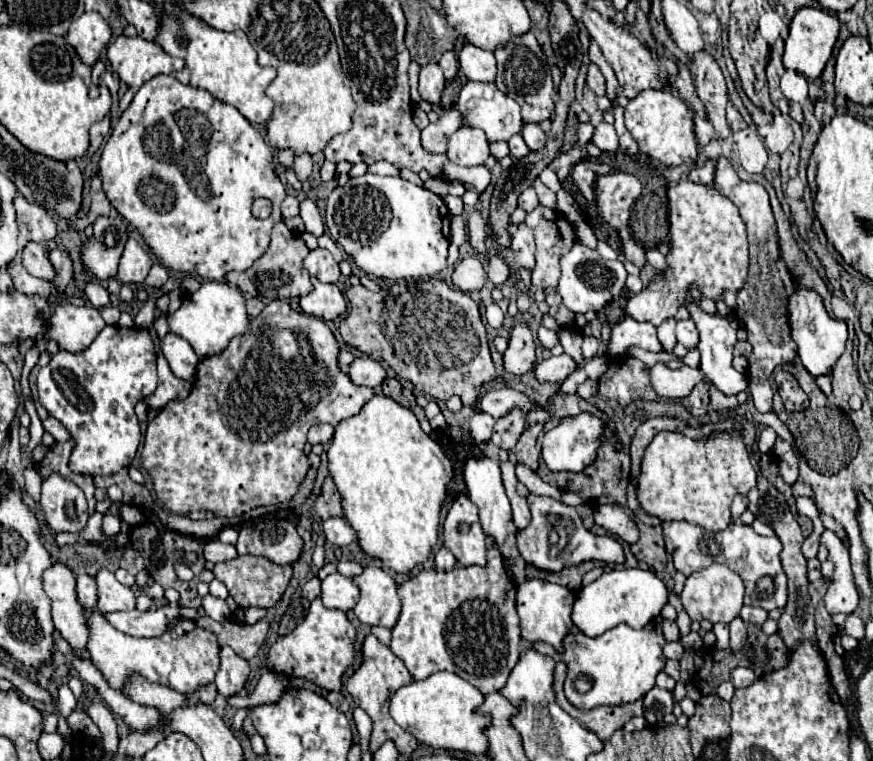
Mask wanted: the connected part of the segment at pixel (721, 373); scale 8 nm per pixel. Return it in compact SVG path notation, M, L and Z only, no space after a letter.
M689 302L687 304L687 310L691 312L691 318L695 320L695 324L699 326L699 334L701 334L701 340L699 340L699 352L701 356L699 368L701 372L707 376L707 380L719 390L723 392L725 396L737 396L739 392L747 390L747 378L733 370L733 346L737 342L737 330L731 326L729 318L721 318L721 316L709 316L705 314L701 308L695 306L695 302Z

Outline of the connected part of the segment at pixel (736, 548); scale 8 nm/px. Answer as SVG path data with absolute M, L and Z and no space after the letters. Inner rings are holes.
M739 520L731 522L727 526L727 530L713 534L713 536L711 536L711 532L703 530L701 526L693 526L689 522L663 522L663 538L665 538L667 552L671 554L673 564L681 574L689 576L697 570L711 566L713 562L721 562L729 570L737 572L743 578L745 590L747 590L745 592L747 606L759 606L767 612L785 606L785 602L787 602L787 576L783 574L781 560L779 560L779 552L781 552L779 538L759 536L753 532L751 526L745 526ZM763 576L771 578L773 584L765 584L761 590L761 586L757 586L757 582Z

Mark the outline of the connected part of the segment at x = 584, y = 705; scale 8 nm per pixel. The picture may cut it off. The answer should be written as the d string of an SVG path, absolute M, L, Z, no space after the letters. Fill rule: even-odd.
M651 622L641 630L633 630L629 626L615 626L597 638L589 638L583 632L569 634L563 640L565 652L557 654L551 646L537 642L533 648L543 654L557 656L567 664L565 678L565 696L579 710L591 710L597 706L621 706L627 702L635 702L647 694L655 686L657 672L665 666L663 646L665 638L661 634L661 624ZM575 682L587 682L585 690L577 690Z

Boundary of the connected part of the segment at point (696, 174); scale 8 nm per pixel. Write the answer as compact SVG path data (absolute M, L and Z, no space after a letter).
M705 160L705 164L691 168L689 178L693 182L699 182L699 184L711 184L713 182L713 174L715 174L715 160Z

